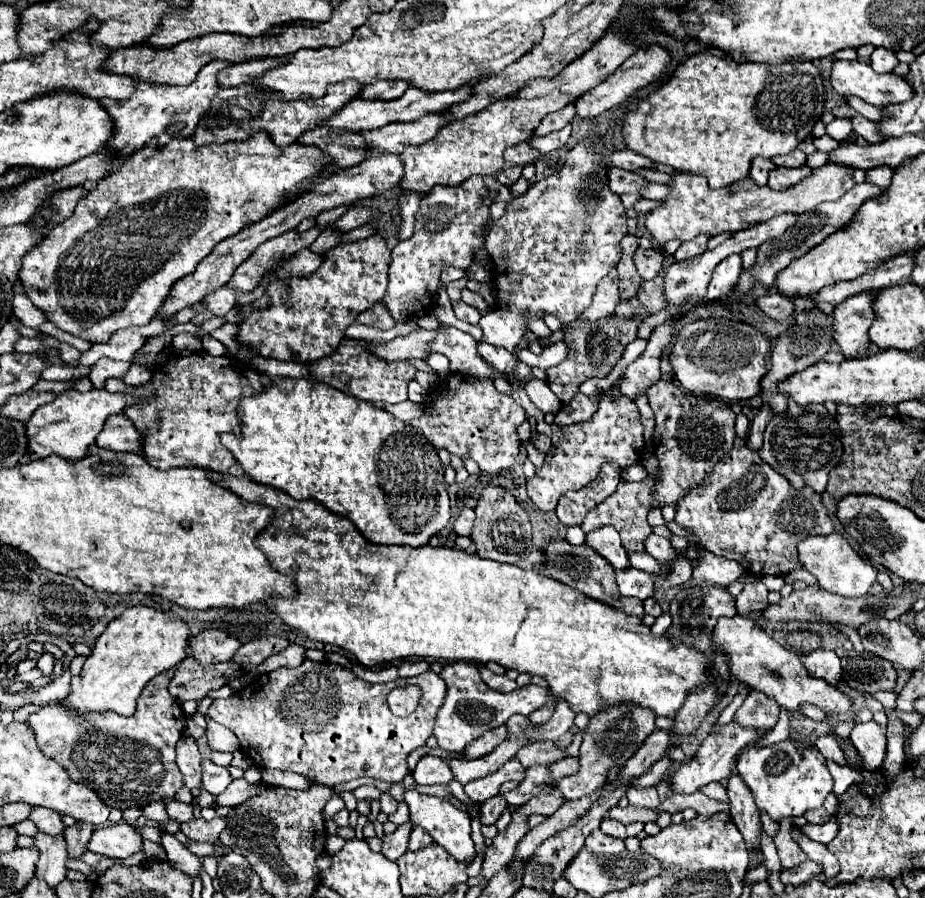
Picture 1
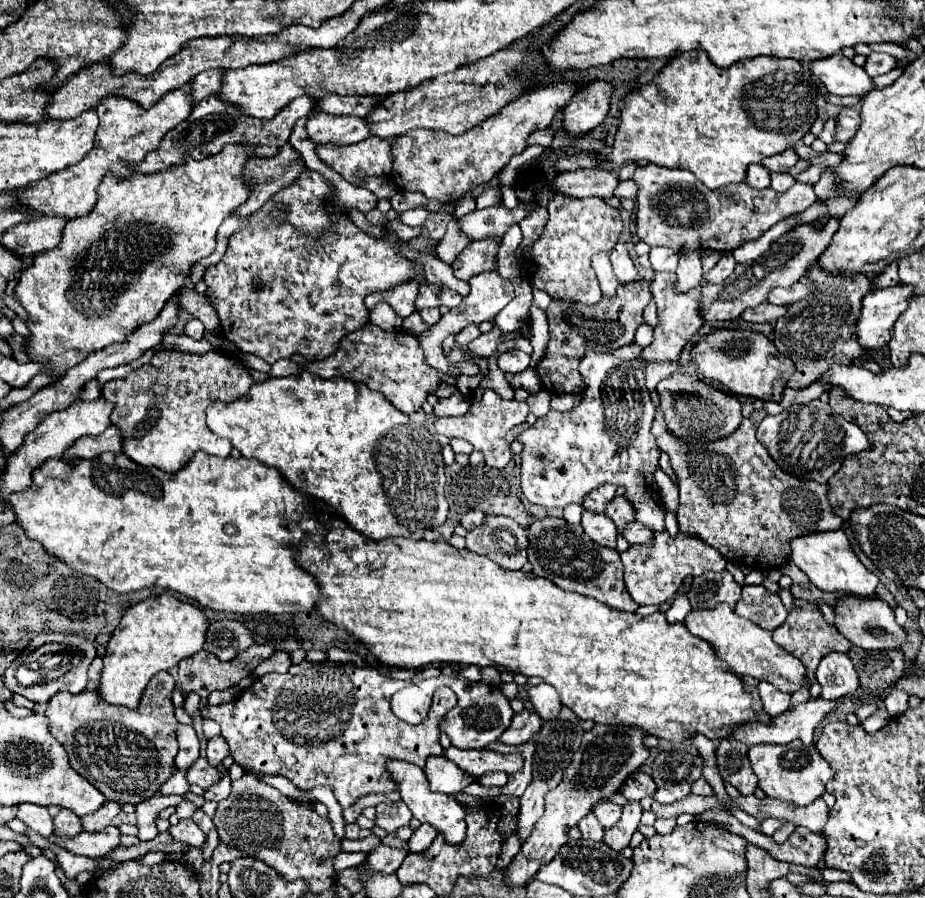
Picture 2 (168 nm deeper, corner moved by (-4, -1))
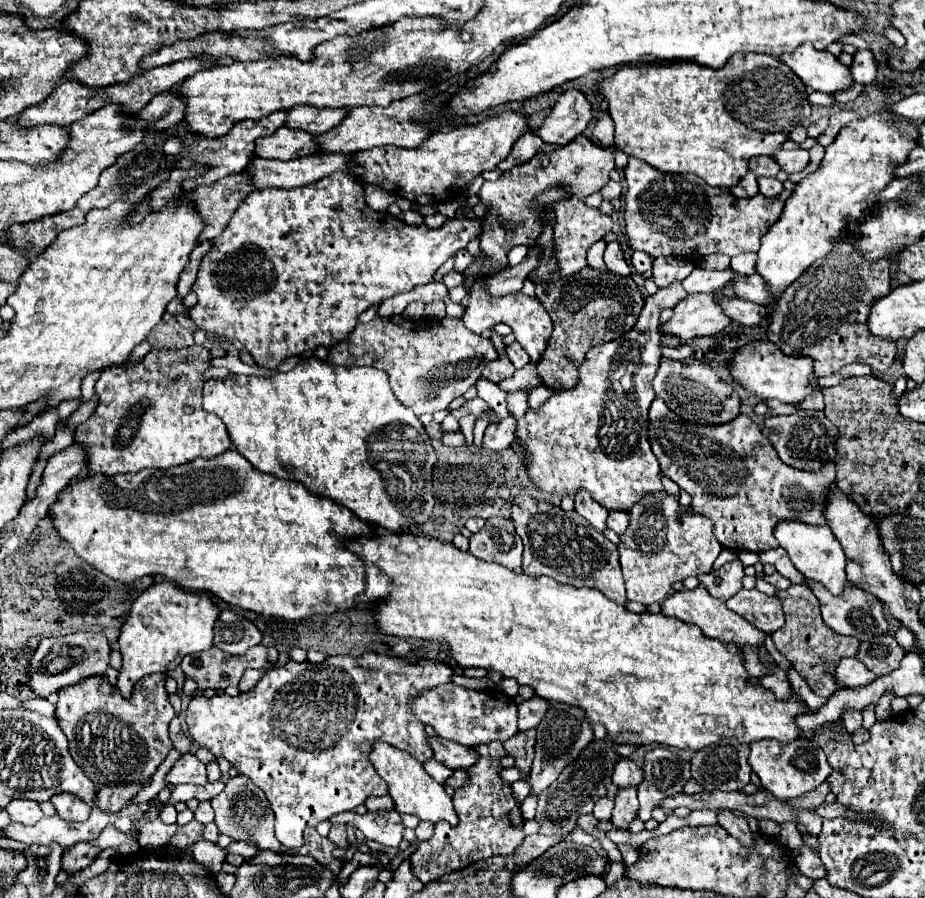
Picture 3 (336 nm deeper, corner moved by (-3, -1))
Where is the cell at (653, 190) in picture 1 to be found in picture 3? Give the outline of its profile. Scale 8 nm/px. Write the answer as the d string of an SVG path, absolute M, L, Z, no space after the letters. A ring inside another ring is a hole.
M609 181L603 189L601 189L601 195L603 195L603 199L607 199L607 201L611 201L611 199L619 199L621 197L621 183L619 181Z

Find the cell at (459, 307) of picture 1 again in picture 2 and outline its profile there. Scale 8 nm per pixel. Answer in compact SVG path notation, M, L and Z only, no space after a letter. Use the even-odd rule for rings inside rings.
M442 289L440 301L442 301L442 305L454 309L454 307L458 307L462 303L462 295L458 295L456 291L450 291L450 289Z

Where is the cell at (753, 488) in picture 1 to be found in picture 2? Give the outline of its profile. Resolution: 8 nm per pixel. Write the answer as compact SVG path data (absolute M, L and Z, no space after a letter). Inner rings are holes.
M658 411L652 425L652 433L656 437L658 447L670 455L670 463L678 477L680 505L676 519L680 525L680 533L698 537L706 545L720 551L728 561L768 573L772 569L784 567L790 561L790 541L794 537L840 529L842 525L842 519L834 513L834 509L830 509L830 503L826 499L828 485L818 485L816 481L802 481L784 473L768 455L766 447L758 443L756 427L750 419L744 419L742 425L734 431L734 435L718 443L714 441L710 445L682 445L682 441L668 433L662 411Z

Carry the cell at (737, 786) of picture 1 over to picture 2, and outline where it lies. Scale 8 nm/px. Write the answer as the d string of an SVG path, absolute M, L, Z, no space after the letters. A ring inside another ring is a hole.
M724 739L716 747L716 759L724 781L732 783L742 795L754 795L758 787L758 779L750 769L746 751L748 751L746 745L738 745L738 741L730 743Z

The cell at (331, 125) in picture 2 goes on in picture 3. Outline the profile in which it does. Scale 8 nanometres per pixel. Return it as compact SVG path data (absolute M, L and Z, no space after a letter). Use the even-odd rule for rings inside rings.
M279 127L273 135L259 137L255 141L255 157L289 161L313 153L313 135L301 133L299 129Z

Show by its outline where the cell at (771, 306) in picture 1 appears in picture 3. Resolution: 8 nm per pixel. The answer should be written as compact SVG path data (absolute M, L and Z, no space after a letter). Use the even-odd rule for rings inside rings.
M719 295L715 297L717 305L721 305L723 313L727 317L731 317L733 321L737 321L739 325L759 325L761 321L767 319L767 309L757 305L757 303L749 303L749 301L743 301L743 299L737 299L737 297L725 297L725 295Z

